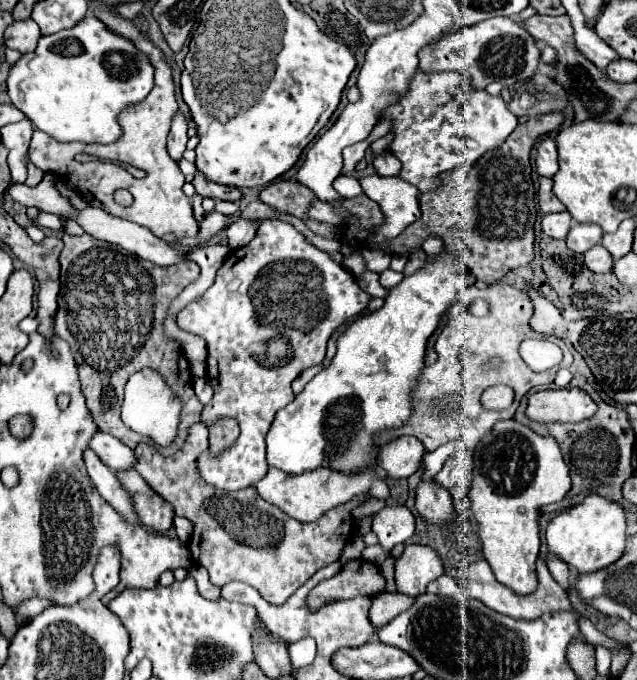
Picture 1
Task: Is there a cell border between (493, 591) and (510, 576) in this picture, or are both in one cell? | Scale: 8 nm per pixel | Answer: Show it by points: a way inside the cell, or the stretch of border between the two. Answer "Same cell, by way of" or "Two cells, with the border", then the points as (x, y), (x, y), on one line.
Two cells, with the border (481, 557), (489, 563), (495, 578), (500, 583), (505, 584), (505, 586), (508, 586), (521, 596), (532, 594), (537, 589), (536, 561), (538, 558)

